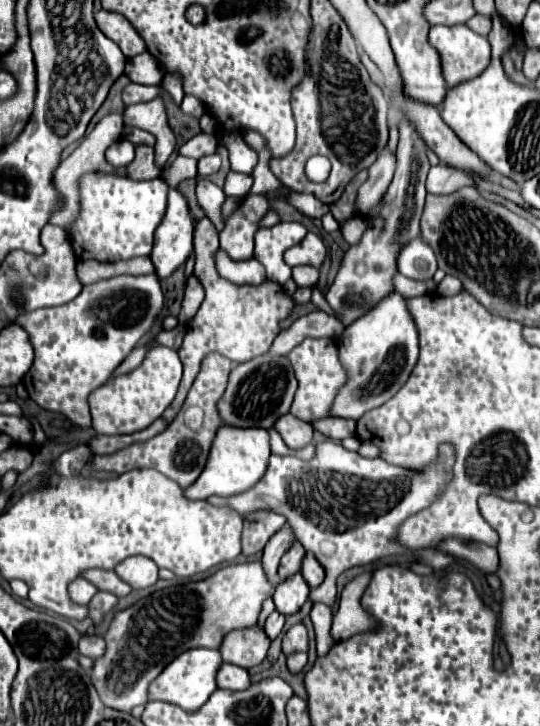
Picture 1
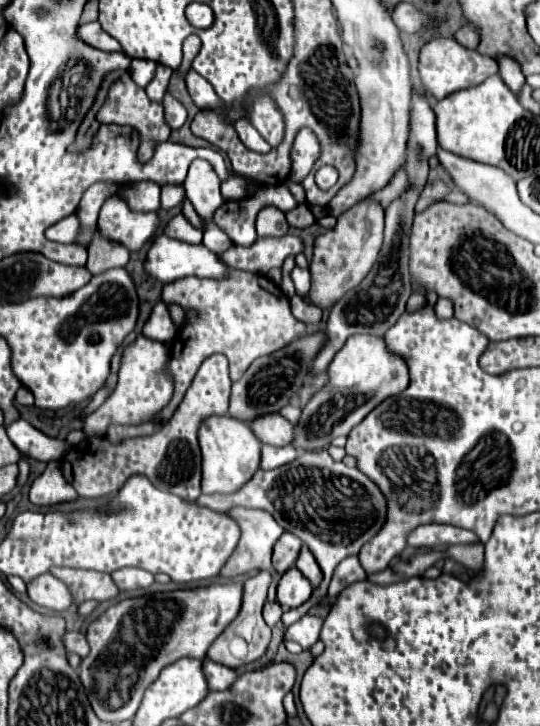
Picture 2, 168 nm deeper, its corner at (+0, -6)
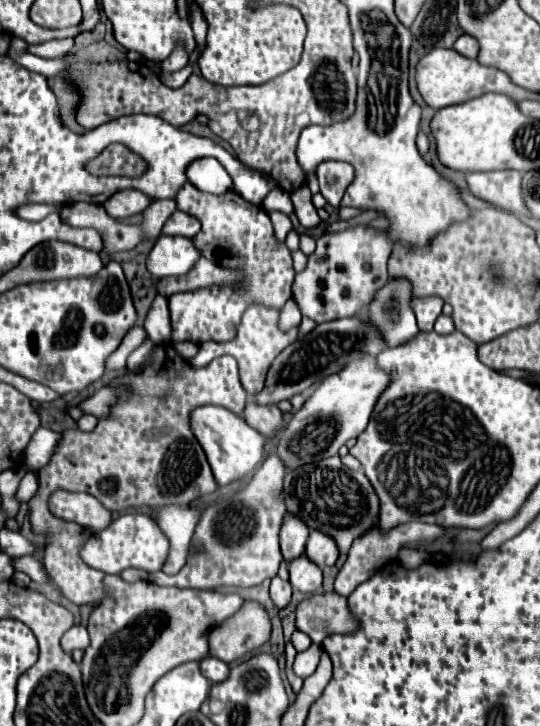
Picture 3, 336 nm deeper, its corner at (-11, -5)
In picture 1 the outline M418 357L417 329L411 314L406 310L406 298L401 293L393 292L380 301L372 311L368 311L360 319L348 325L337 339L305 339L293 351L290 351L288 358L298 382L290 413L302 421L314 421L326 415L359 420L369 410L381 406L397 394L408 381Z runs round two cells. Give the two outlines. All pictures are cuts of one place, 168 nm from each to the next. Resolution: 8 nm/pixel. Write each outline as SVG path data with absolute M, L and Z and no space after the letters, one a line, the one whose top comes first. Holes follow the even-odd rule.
M398 292L348 325L335 342L346 381L337 391L328 417L359 420L369 410L386 403L408 381L419 357L417 329L406 310L405 296Z
M305 339L290 351L288 358L298 382L290 413L302 421L314 421L314 419L326 417L337 391L346 381L346 372L339 361L335 339Z

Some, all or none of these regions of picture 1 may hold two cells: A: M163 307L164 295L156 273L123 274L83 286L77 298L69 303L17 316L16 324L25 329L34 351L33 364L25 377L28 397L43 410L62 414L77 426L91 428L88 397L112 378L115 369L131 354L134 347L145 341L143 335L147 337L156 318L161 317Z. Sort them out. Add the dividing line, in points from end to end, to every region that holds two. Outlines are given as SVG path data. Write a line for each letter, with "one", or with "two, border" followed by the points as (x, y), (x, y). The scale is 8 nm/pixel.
A: one

